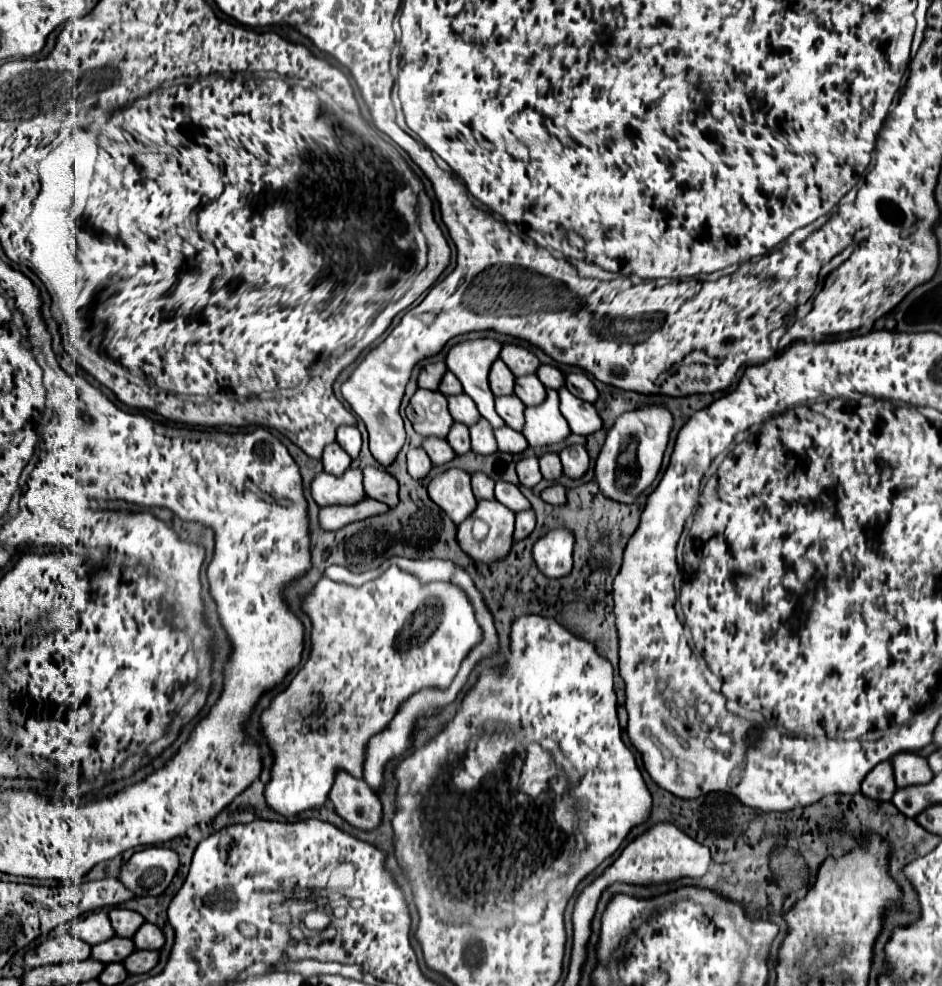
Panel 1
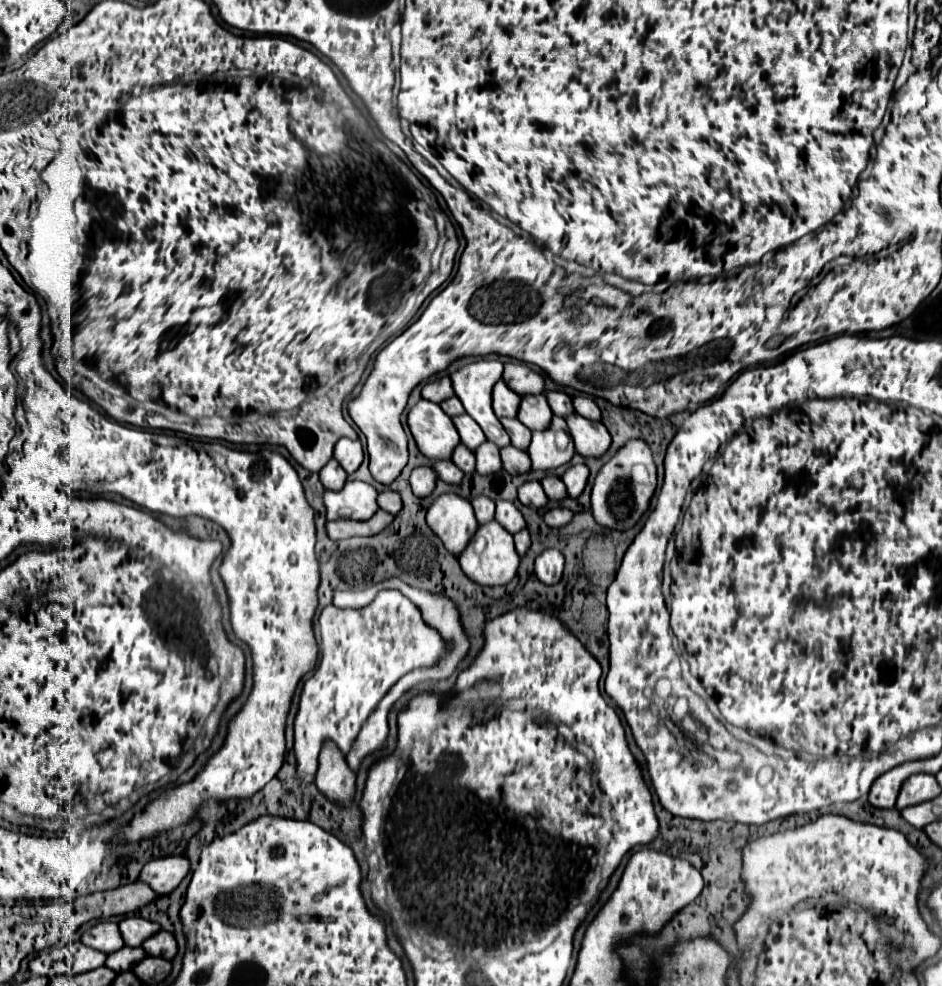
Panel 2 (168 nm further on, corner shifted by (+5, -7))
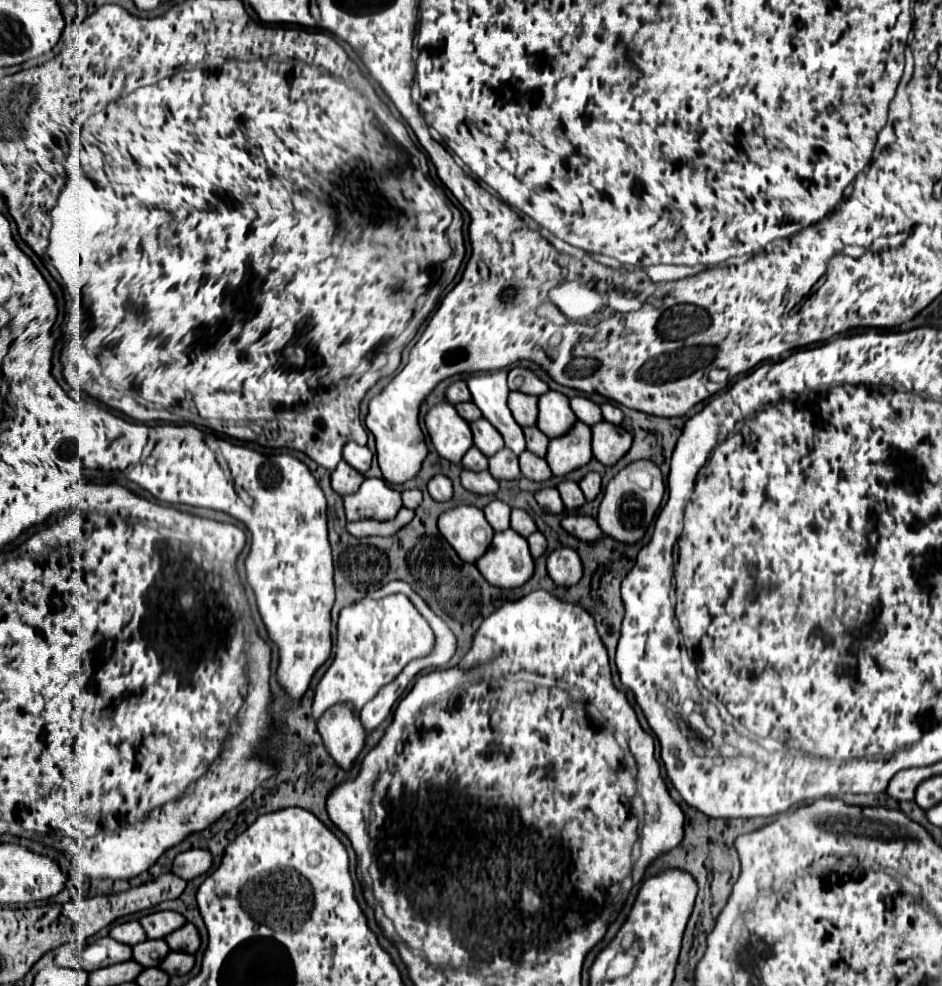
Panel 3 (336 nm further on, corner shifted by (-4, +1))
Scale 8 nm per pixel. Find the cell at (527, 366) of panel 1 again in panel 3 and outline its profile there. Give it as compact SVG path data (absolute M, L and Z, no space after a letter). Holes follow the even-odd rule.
M512 368L508 372L508 384L512 390L532 394L532 396L542 396L548 392L548 386L528 368Z

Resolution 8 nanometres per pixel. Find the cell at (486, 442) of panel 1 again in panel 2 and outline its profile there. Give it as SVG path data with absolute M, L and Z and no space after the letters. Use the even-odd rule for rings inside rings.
M485 440L477 450L475 450L475 456L477 456L477 472L479 474L493 474L493 472L499 472L501 470L501 458L499 458L499 448Z

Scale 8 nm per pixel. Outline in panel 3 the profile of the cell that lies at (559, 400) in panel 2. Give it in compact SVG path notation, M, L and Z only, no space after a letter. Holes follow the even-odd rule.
M576 396L576 398L570 400L570 406L572 406L574 414L578 416L578 420L584 422L584 424L588 424L588 426L594 426L594 424L598 424L598 422L604 420L602 410L598 408L598 404L594 404L594 402L588 400L588 398Z

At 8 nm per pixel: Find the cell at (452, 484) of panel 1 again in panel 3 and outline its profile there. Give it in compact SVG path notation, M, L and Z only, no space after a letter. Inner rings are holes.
M458 506L444 512L438 520L440 534L466 562L476 562L490 546L494 530L484 518L484 512L476 506Z

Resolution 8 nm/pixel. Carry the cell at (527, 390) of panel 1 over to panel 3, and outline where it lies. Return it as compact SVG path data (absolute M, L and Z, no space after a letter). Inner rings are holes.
M554 390L546 392L546 396L540 396L538 408L540 408L538 428L548 438L564 436L578 420L570 408L570 400L564 394Z

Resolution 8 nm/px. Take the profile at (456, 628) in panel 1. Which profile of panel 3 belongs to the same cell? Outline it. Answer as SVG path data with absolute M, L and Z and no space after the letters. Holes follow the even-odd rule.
M402 594L386 596L382 600L360 600L342 608L338 620L336 656L320 686L315 689L312 717L318 721L328 708L340 702L352 702L360 712L362 706L376 696L382 684L392 682L410 660L430 654L432 644L434 634L430 626Z

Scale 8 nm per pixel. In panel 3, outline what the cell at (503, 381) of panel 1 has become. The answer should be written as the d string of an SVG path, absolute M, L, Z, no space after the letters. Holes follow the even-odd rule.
M510 392L508 406L512 410L514 420L522 428L536 426L536 418L538 418L538 398L534 398L534 396L522 396L522 392Z

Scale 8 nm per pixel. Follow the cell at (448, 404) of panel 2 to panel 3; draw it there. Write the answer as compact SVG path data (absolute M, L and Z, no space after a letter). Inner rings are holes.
M462 402L462 404L456 404L454 408L466 422L476 422L482 418L482 412L478 412L478 408L474 408L472 402Z

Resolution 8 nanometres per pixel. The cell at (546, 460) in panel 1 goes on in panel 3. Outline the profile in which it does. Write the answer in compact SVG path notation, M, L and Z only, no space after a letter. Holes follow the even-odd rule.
M562 482L562 484L558 486L558 490L560 490L560 496L562 496L562 500L564 500L566 510L576 510L576 508L584 506L586 498L584 498L584 494L582 494L582 490L578 488L576 482Z

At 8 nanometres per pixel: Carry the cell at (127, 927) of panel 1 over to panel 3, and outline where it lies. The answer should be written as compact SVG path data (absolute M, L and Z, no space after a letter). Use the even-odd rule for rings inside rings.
M164 910L164 912L152 912L152 914L142 916L140 924L146 930L148 938L166 938L174 930L182 928L186 924L186 918L178 912Z

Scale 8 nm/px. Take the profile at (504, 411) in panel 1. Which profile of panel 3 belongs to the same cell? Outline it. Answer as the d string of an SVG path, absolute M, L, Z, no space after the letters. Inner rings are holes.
M524 428L524 436L526 436L526 448L530 452L534 452L536 456L544 458L548 452L548 436L542 434L538 428Z

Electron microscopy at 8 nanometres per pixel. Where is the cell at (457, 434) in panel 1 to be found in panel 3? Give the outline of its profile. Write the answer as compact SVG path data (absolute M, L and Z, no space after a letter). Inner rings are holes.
M472 446L466 452L466 456L462 458L462 466L468 468L468 470L472 470L472 472L482 472L482 470L488 468L488 458L482 456L482 452L478 452L476 446Z

